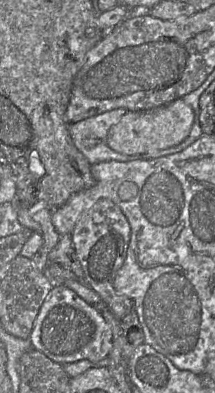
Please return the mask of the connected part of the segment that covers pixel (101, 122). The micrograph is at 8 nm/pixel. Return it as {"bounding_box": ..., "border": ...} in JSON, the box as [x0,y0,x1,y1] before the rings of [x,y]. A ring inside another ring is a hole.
{"bounding_box":[69,108,140,165],"border":[[[117,108],[69,125],[69,133],[75,146],[91,165],[111,160],[119,162],[139,160],[138,158],[140,157],[136,157],[136,155],[125,155],[115,152],[107,144],[107,135],[110,127],[116,124],[126,112],[128,111],[124,108]]]}

